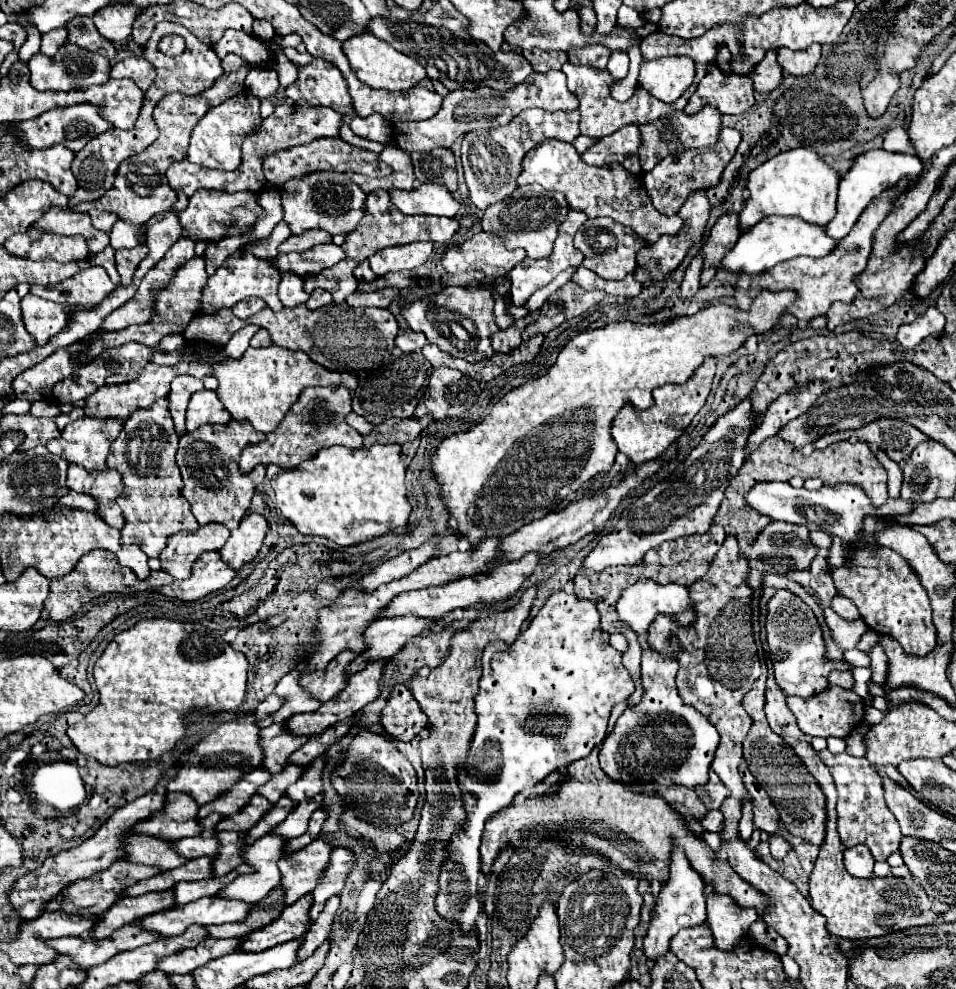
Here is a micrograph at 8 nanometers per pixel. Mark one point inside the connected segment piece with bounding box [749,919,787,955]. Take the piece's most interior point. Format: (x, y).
(764, 935)

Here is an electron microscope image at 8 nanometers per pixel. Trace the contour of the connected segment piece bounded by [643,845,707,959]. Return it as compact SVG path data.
M671 847L671 865L669 865L669 879L661 885L661 891L657 895L653 913L655 917L649 923L647 935L643 939L643 953L649 959L657 959L659 955L665 955L669 951L671 937L685 927L695 927L705 921L705 883L697 871L693 871L691 863L685 859L685 851L681 847Z

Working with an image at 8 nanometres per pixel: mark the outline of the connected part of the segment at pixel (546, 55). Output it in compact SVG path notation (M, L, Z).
M539 48L523 51L523 56L533 65L533 71L547 73L551 69L561 69L568 61L567 52L544 51Z

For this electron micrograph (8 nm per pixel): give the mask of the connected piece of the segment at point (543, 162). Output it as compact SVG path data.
M547 139L527 153L523 159L523 173L519 175L519 185L527 183L539 183L545 189L561 191L567 197L571 209L585 211L587 217L607 215L617 223L629 225L645 243L655 243L661 235L675 235L683 227L683 219L677 214L670 217L661 215L653 207L639 177L633 179L623 167L619 167L619 163L591 167L583 163L575 147L565 141Z

